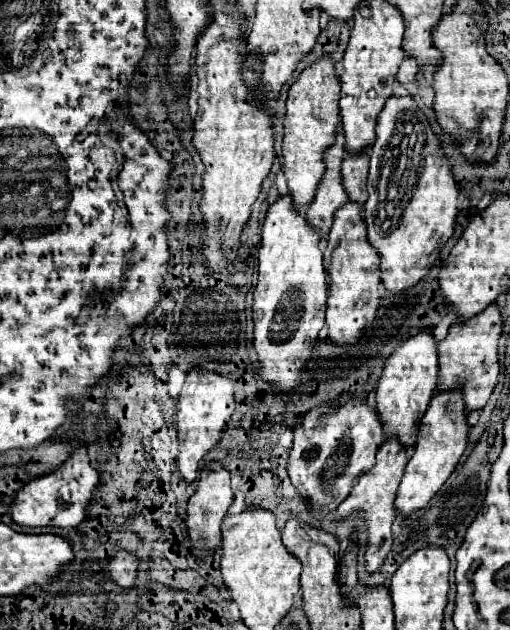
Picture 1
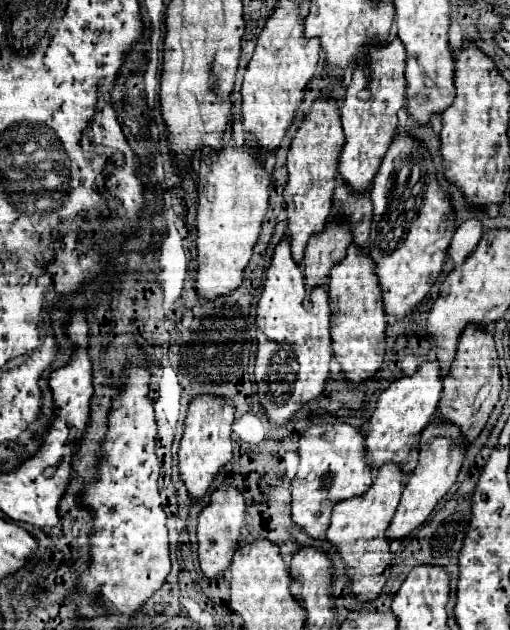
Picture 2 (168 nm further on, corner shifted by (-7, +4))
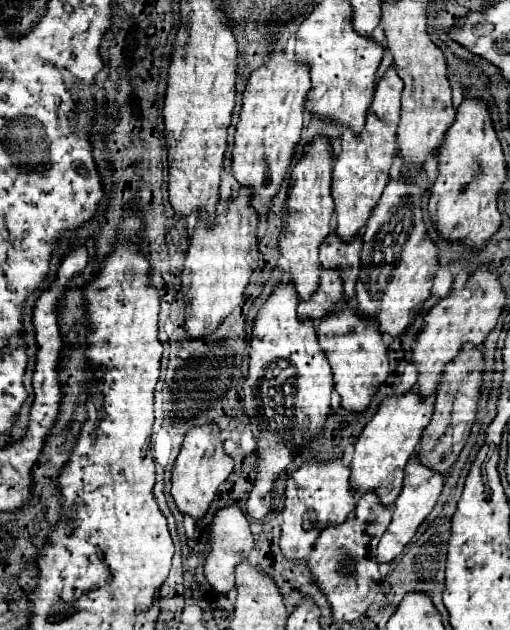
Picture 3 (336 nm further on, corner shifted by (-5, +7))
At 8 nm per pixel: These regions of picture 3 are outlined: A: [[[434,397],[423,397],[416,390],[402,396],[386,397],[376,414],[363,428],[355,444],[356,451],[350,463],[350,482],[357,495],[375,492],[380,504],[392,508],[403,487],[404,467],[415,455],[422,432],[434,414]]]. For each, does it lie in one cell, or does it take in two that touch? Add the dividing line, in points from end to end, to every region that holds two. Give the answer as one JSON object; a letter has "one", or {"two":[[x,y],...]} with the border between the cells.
{"A":"one"}

